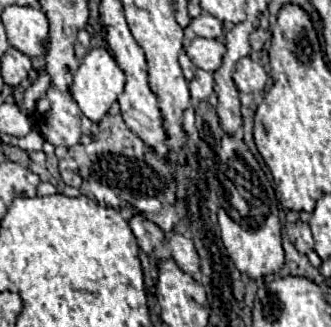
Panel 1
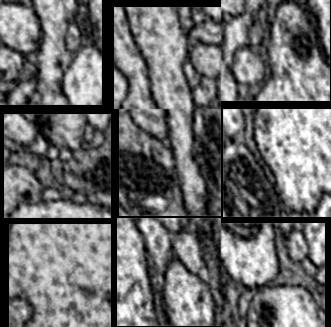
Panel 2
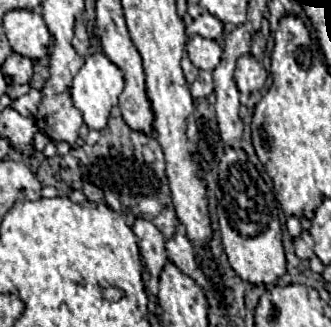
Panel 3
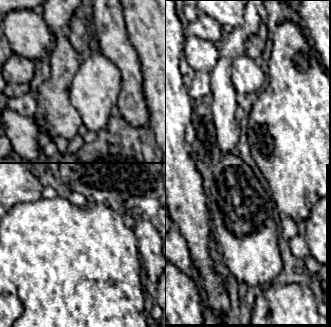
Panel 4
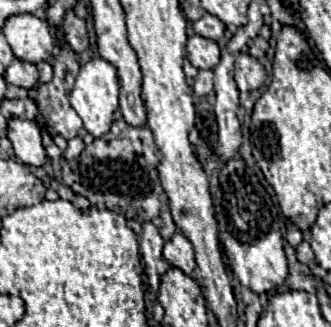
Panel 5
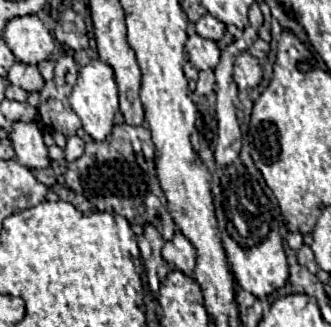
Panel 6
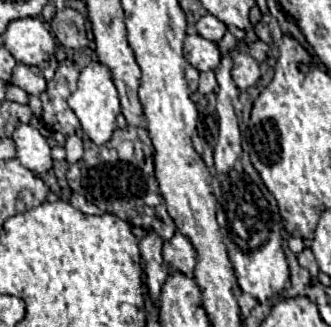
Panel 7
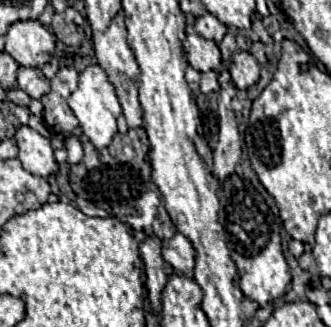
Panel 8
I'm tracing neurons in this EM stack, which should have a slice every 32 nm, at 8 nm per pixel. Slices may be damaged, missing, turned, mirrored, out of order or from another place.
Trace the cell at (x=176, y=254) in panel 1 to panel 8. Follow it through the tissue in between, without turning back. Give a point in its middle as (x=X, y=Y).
(x=179, y=253)

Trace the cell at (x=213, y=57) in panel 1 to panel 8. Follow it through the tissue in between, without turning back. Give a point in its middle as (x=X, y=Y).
(x=204, y=55)

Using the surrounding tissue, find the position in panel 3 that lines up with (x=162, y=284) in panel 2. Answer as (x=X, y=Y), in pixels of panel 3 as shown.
(x=156, y=286)

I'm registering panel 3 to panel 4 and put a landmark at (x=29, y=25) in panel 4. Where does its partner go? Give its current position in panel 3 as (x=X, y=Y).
(x=30, y=27)

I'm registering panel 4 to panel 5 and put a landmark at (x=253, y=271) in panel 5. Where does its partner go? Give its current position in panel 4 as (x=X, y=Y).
(x=248, y=268)

